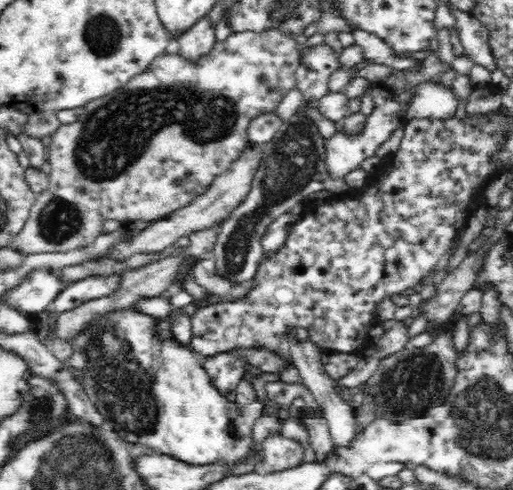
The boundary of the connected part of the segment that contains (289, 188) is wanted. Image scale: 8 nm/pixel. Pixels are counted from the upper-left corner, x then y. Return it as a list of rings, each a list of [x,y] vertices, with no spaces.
[[[293,114],[281,125],[277,134],[263,145],[263,158],[248,195],[231,211],[217,236],[213,251],[217,258],[215,273],[219,277],[239,285],[250,283],[259,261],[263,259],[260,237],[268,225],[279,215],[288,213],[296,204],[303,203],[311,194],[330,189],[330,183],[334,181],[325,164],[324,141],[314,121],[310,121],[306,115]]]

